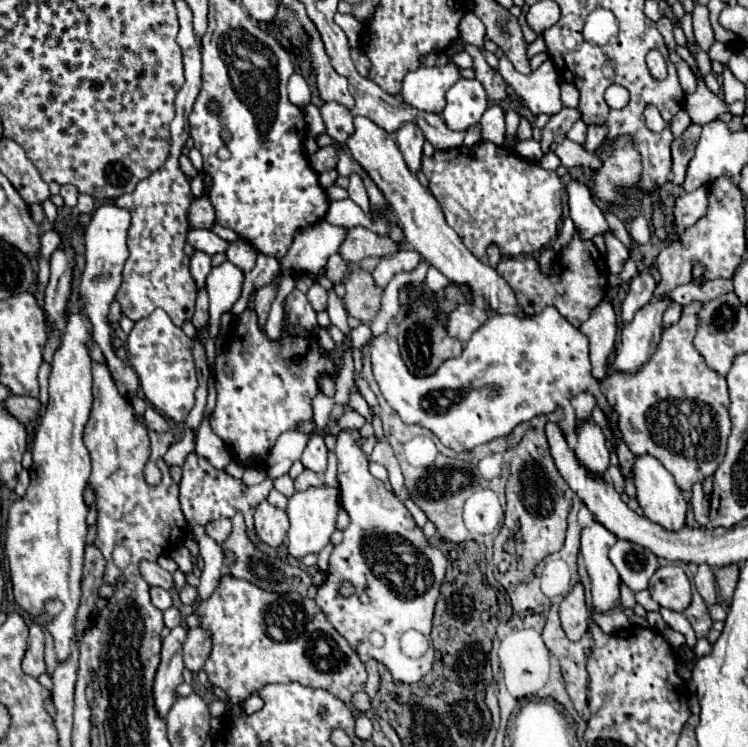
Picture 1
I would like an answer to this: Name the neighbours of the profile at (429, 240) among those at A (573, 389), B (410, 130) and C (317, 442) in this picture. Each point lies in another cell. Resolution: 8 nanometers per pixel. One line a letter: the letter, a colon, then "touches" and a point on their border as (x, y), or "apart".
A: touches (503, 312)
B: touches (403, 156)
C: apart

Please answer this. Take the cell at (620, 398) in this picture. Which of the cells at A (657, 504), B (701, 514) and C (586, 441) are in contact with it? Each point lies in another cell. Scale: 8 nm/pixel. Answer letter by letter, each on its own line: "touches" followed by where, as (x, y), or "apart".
A: touches (663, 467)
B: touches (693, 484)
C: apart

